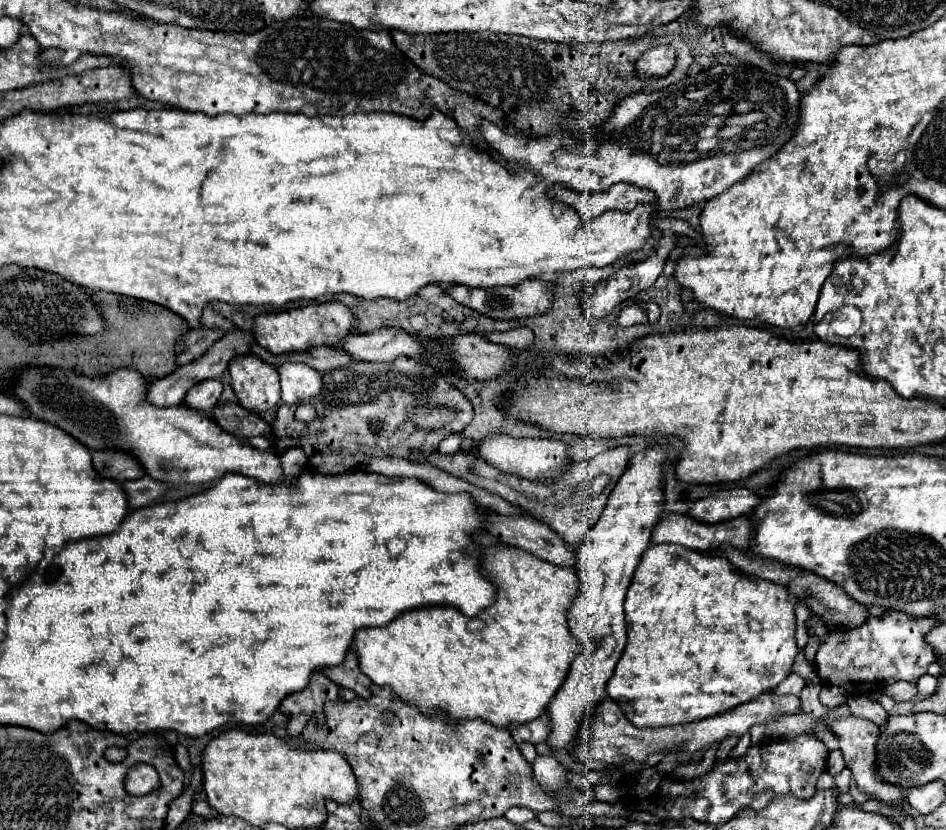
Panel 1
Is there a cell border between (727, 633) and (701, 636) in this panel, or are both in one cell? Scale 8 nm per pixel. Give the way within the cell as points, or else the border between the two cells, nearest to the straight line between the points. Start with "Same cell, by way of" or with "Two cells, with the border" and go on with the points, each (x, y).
Same cell, by way of (728, 635)

